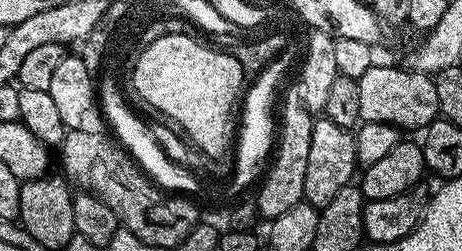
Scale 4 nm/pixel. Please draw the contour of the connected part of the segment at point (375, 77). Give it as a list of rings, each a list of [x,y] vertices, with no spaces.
[[[373,63],[366,74],[362,74],[358,94],[362,98],[361,121],[393,124],[395,128],[427,129],[441,115],[440,95],[436,80],[427,72],[414,72],[407,66],[391,68],[388,64]]]

